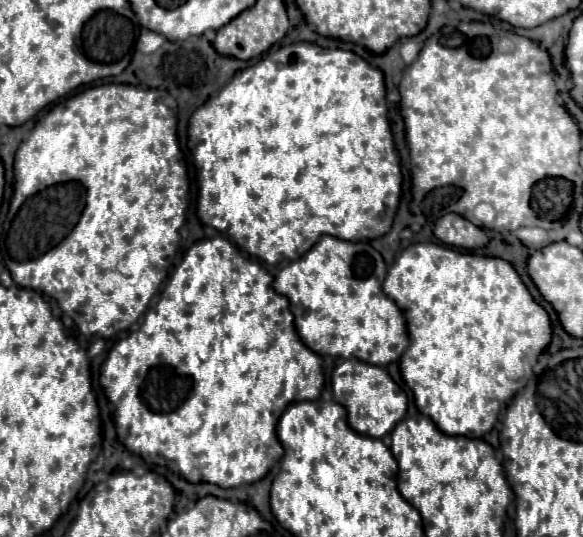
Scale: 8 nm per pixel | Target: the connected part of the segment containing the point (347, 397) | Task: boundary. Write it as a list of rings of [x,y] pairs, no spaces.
[[[348,358],[334,370],[332,390],[336,402],[340,402],[348,410],[348,424],[356,432],[372,438],[382,438],[390,432],[390,428],[394,430],[394,426],[404,418],[408,408],[408,396],[392,380],[392,376],[384,368],[372,366],[358,358]]]

